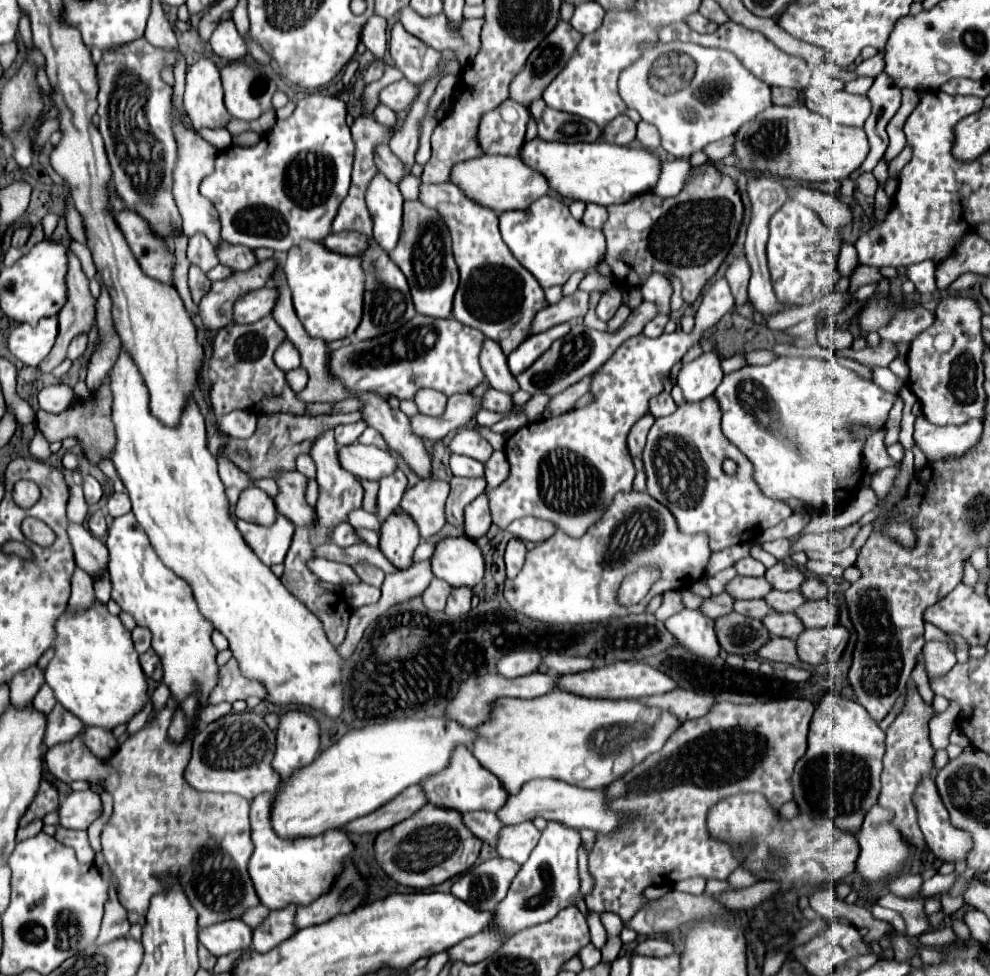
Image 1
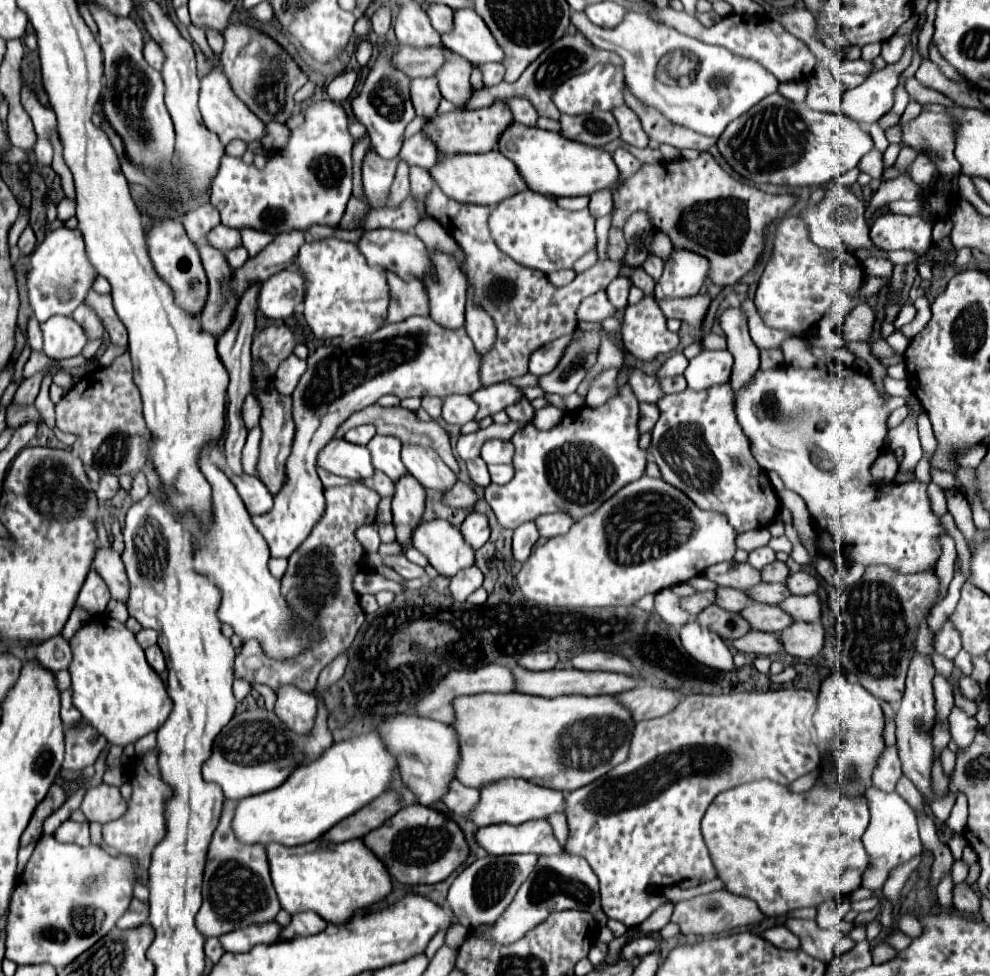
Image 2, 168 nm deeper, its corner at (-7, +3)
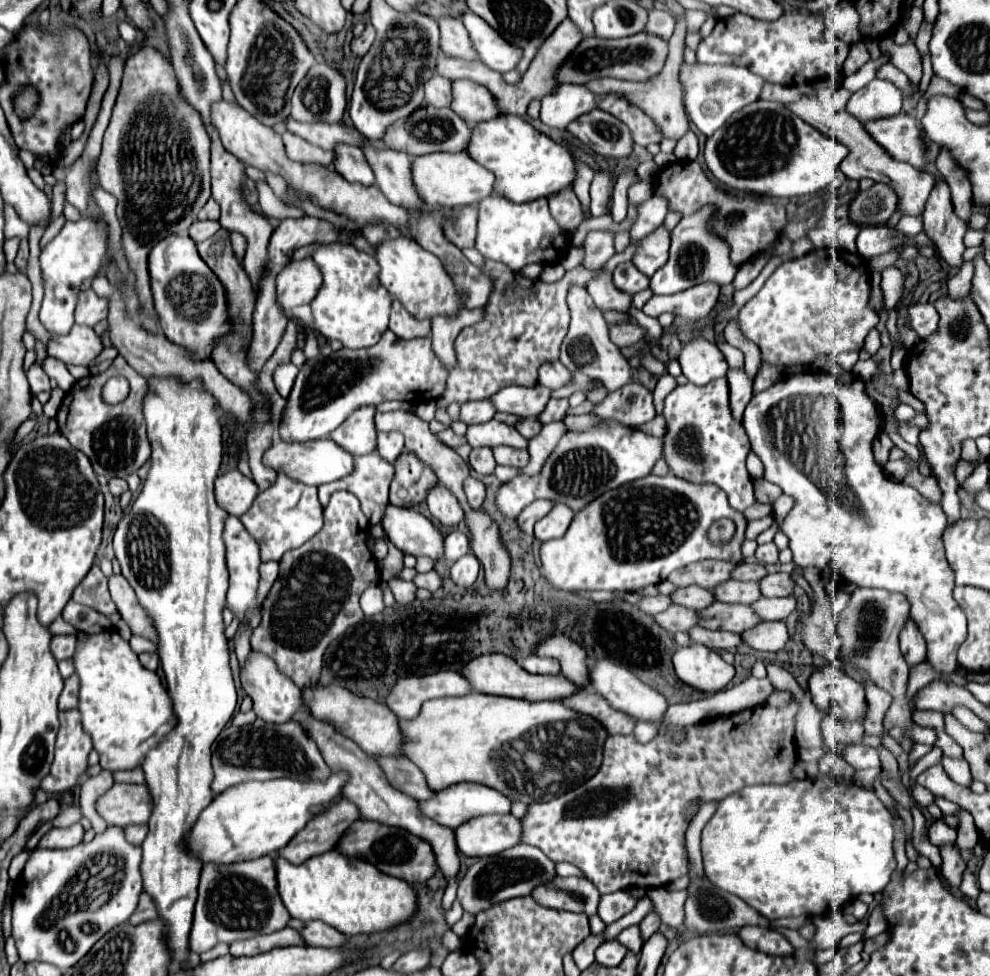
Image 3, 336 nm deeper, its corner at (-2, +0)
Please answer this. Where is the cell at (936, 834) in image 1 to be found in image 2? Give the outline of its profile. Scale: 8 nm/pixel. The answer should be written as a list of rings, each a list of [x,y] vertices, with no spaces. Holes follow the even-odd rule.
[[[915,653],[911,657],[909,663],[909,673],[907,673],[907,689],[903,695],[903,701],[897,709],[895,715],[895,723],[897,723],[897,751],[899,751],[899,759],[903,765],[903,773],[915,783],[915,787],[919,789],[921,795],[925,795],[929,799],[929,805],[940,821],[946,821],[951,813],[951,807],[955,803],[955,797],[951,793],[947,793],[945,797],[937,799],[931,793],[931,763],[933,763],[933,745],[931,745],[931,737],[925,731],[917,729],[917,723],[923,723],[923,729],[929,729],[933,725],[931,715],[935,715],[935,701],[933,701],[933,677],[935,677],[935,667],[933,667],[933,659],[931,655],[921,655]]]

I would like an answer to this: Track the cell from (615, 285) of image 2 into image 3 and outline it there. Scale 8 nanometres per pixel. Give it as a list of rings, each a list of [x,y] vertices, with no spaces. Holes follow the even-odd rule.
[[[630,262],[628,264],[620,264],[616,270],[614,270],[614,276],[612,276],[612,282],[618,290],[626,292],[626,294],[636,294],[644,288],[648,288],[650,284],[650,278],[642,276],[638,268],[634,268]]]

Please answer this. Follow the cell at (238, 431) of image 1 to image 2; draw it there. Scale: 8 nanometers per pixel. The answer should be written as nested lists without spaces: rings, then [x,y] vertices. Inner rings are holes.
[[[259,427],[251,429],[251,433],[249,433],[249,437],[247,437],[247,443],[245,443],[245,449],[243,449],[241,463],[243,463],[243,471],[245,471],[245,473],[255,475],[257,451],[259,451]]]

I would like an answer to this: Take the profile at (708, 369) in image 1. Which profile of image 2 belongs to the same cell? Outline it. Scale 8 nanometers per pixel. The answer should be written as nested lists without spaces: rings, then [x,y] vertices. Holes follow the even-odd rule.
[[[701,351],[697,357],[689,361],[689,367],[685,369],[687,385],[695,391],[707,389],[711,385],[727,383],[731,377],[733,367],[733,355],[725,351]]]

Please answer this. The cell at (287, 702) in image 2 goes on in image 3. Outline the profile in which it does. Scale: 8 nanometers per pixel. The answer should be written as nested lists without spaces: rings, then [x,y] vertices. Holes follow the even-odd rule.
[[[252,654],[248,656],[246,668],[240,674],[242,680],[242,688],[246,690],[246,694],[254,700],[254,712],[258,718],[274,722],[274,724],[284,724],[290,722],[294,718],[294,714],[304,706],[302,704],[302,690],[298,686],[294,686],[294,682],[290,682],[288,676],[280,674],[276,670],[276,664],[264,656],[264,654]]]

